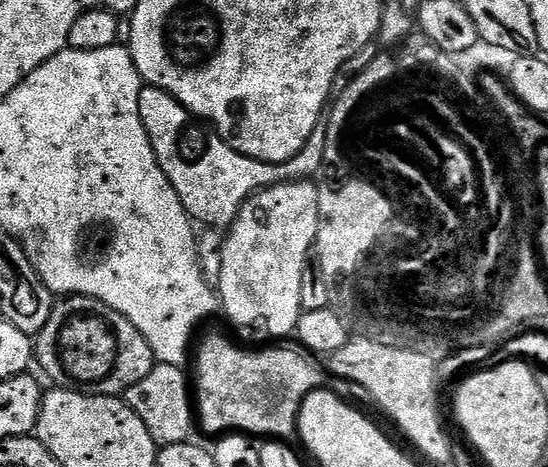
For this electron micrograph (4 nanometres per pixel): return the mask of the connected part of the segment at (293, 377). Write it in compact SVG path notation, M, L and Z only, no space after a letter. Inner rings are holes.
M208 336L200 344L200 353L196 356L196 380L194 376L194 408L198 413L198 424L205 428L208 432L216 432L215 434L247 434L249 437L256 436L292 436L295 437L298 432L298 421L300 418L300 407L304 399L310 393L317 391L321 387L320 384L326 377L326 368L323 363L318 361L317 353L308 351L303 346L295 346L296 348L260 348L257 352L251 352L248 348L239 348L232 340L227 340L224 336Z

